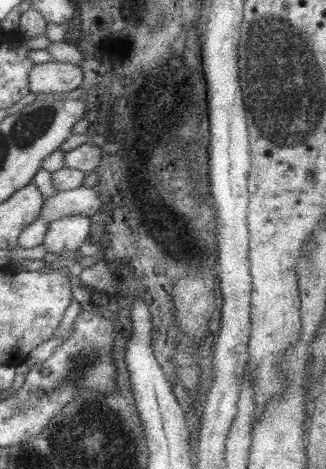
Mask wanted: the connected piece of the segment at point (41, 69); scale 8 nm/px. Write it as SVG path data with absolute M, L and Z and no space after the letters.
M53 61L36 64L29 72L30 92L52 92L62 94L70 92L84 80L82 68L71 63Z

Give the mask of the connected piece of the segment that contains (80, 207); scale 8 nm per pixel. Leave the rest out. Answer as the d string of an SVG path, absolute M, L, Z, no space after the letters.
M78 187L72 190L58 191L52 198L46 198L38 218L48 222L72 215L91 217L100 208L101 195L93 188Z

